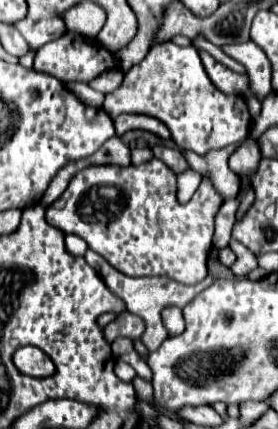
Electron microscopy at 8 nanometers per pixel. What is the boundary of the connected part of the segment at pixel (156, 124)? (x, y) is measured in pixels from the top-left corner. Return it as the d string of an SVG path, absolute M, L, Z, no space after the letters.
M121 114L117 116L115 120L115 130L117 130L117 136L121 136L123 132L127 130L149 130L161 138L169 138L169 130L163 122L159 122L157 118L151 118L151 116L145 116L145 114Z

